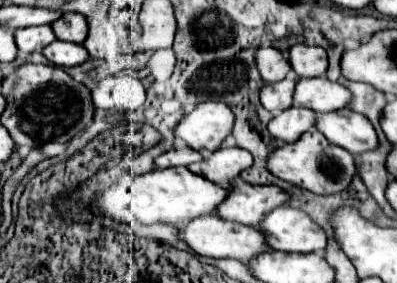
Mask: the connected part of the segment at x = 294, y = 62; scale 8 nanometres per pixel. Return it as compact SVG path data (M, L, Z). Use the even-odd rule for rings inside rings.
M292 45L290 47L290 65L298 77L324 77L328 69L328 53L322 47Z

